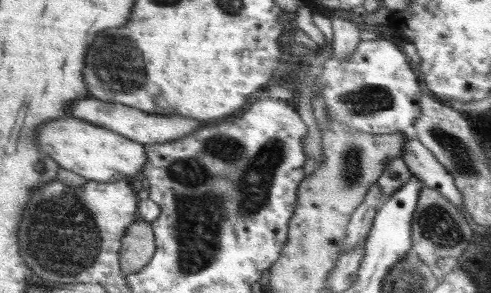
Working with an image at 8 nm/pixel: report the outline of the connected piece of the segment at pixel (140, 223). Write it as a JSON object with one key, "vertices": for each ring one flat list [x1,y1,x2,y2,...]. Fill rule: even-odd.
{"vertices":[[137,216,122,237,119,267,125,274,136,274,151,261,154,253,155,238,151,223]]}

